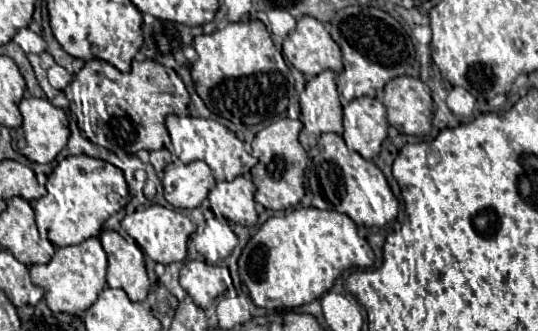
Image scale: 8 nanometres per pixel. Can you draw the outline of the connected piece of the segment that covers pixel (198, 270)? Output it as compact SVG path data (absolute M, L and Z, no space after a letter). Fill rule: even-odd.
M186 261L180 269L180 285L202 309L210 307L218 295L228 290L233 290L233 297L237 296L228 267L210 265L206 261Z

